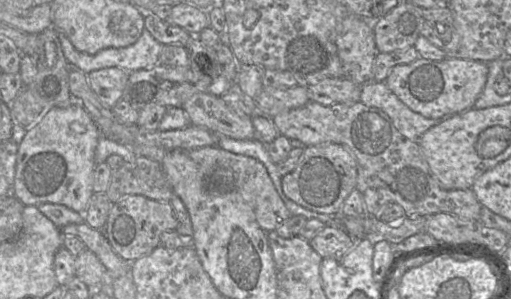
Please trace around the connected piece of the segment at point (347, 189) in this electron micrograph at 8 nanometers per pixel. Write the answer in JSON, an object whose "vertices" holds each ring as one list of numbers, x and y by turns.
{"vertices":[[324,143,303,149,296,167,281,177,283,194,296,204,311,211,338,216,344,200,355,189,357,163,353,154,343,146]]}

